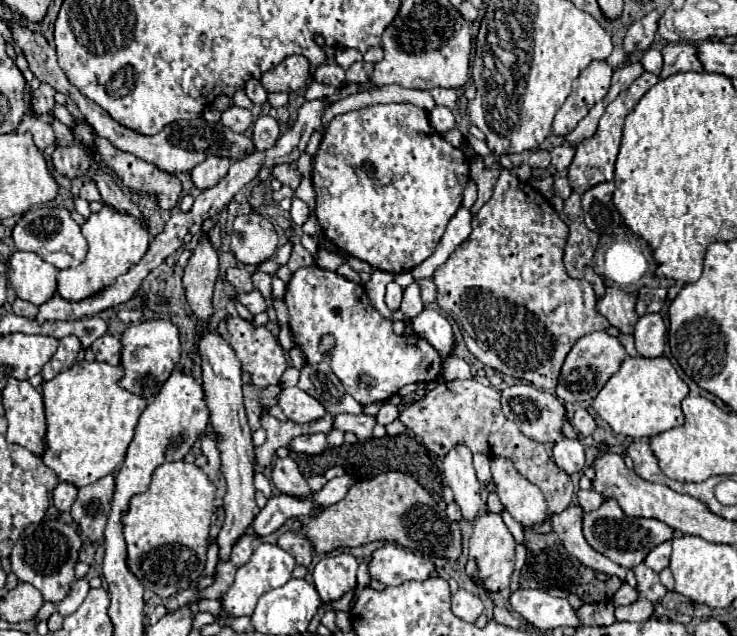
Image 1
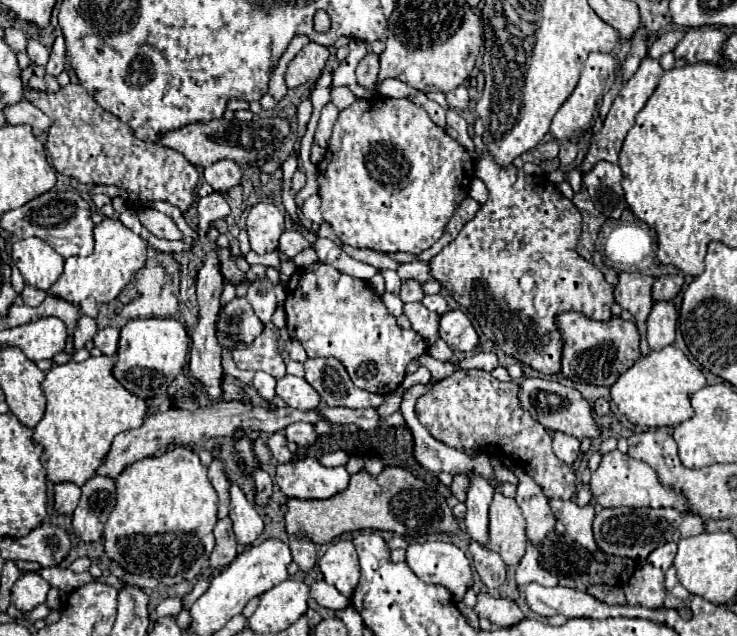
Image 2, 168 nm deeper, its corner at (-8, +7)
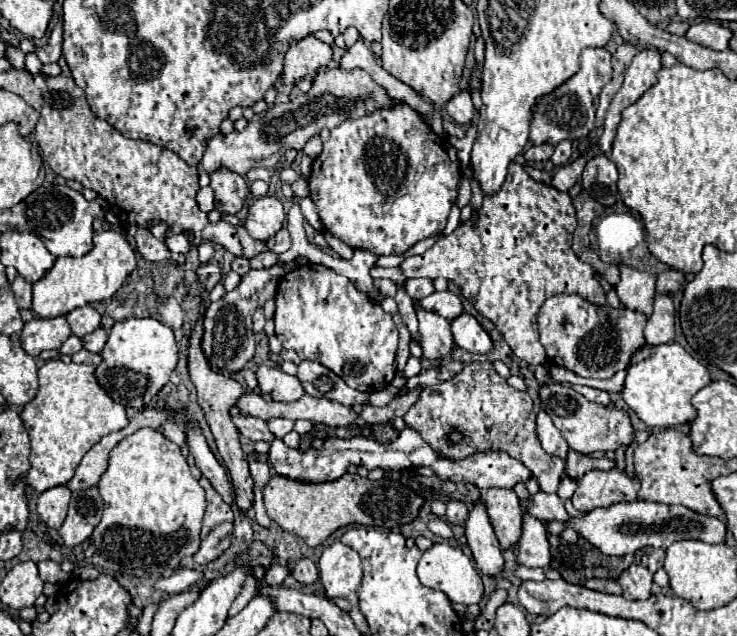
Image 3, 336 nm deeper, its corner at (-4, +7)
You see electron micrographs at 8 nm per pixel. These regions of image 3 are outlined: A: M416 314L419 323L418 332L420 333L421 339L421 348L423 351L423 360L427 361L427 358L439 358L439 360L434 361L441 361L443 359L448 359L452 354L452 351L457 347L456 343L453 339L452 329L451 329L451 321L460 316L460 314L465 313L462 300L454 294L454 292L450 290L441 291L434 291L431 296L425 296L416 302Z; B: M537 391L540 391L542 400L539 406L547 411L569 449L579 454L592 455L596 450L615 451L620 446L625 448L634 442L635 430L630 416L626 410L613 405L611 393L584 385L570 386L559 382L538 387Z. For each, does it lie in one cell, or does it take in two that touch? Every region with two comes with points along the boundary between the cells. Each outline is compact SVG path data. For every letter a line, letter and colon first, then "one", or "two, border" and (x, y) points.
A: two, border (416, 306), (436, 311), (450, 321)
B: two, border (572, 386), (591, 401), (603, 405), (612, 405)

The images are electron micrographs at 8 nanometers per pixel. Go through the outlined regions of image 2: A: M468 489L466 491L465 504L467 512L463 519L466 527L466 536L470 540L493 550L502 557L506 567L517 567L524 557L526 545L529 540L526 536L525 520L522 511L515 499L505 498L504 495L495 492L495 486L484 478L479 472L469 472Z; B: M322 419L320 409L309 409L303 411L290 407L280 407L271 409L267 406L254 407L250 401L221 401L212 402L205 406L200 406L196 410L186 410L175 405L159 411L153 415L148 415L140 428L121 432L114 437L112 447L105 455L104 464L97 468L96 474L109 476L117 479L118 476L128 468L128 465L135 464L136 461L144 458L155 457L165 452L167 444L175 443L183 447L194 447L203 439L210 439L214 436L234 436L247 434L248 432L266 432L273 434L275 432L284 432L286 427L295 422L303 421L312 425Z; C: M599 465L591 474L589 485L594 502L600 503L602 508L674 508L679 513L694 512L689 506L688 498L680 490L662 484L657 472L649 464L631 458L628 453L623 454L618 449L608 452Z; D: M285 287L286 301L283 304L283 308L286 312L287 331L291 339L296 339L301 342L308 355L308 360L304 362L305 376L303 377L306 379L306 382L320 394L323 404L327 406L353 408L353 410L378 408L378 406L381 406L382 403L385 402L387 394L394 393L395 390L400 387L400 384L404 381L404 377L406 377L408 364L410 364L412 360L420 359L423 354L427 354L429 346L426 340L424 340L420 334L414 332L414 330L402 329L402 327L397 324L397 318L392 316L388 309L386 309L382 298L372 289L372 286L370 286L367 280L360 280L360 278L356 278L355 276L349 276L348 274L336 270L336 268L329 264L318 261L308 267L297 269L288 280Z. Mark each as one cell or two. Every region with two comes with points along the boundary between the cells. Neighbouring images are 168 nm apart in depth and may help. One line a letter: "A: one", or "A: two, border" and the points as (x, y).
A: two, border (495, 492), (488, 506), (488, 538), (485, 545)
B: one
C: one
D: two, border (308, 358), (335, 357), (358, 387), (385, 396)

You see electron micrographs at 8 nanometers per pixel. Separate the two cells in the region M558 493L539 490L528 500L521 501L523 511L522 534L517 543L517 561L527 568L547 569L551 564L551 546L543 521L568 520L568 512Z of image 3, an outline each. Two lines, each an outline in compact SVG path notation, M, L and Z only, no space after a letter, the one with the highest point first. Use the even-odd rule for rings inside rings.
M539 490L534 496L527 500L528 513L540 521L560 521L568 520L568 512L558 493L547 493Z
M527 500L521 501L523 511L522 534L517 543L517 561L527 568L547 569L551 564L551 546L543 521L528 513Z

